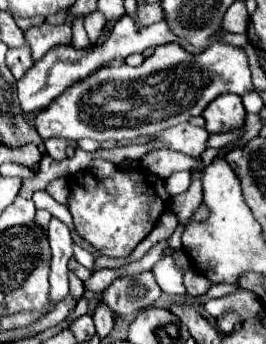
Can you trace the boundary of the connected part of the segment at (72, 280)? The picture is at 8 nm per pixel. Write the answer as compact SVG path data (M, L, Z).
M69 271L68 273L69 277L69 294L76 299L76 301L79 301L80 298L83 297L83 294L85 292L83 282L73 274L73 272Z

